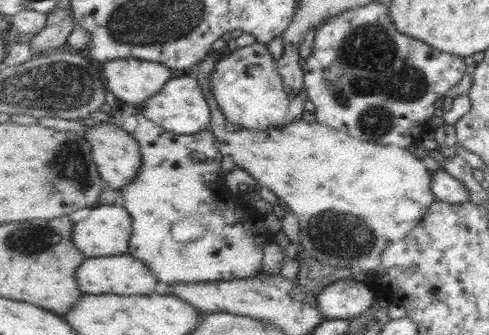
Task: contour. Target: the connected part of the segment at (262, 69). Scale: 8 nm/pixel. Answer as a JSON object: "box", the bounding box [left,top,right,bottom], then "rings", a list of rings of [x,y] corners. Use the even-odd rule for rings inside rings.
{"box":[208,42,292,131],"rings":[[[257,42],[255,45],[236,48],[215,63],[208,78],[210,89],[227,123],[254,131],[268,131],[284,129],[290,122],[288,113],[292,97],[284,91],[278,65],[267,45]]]}

